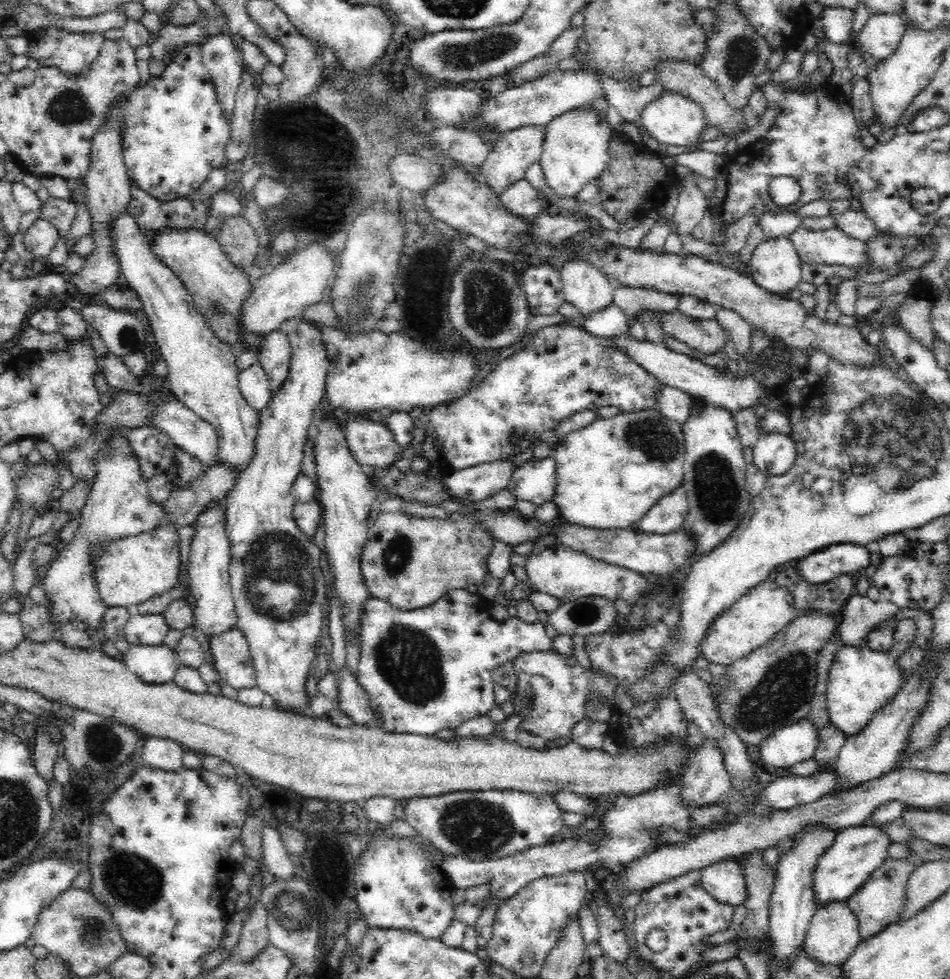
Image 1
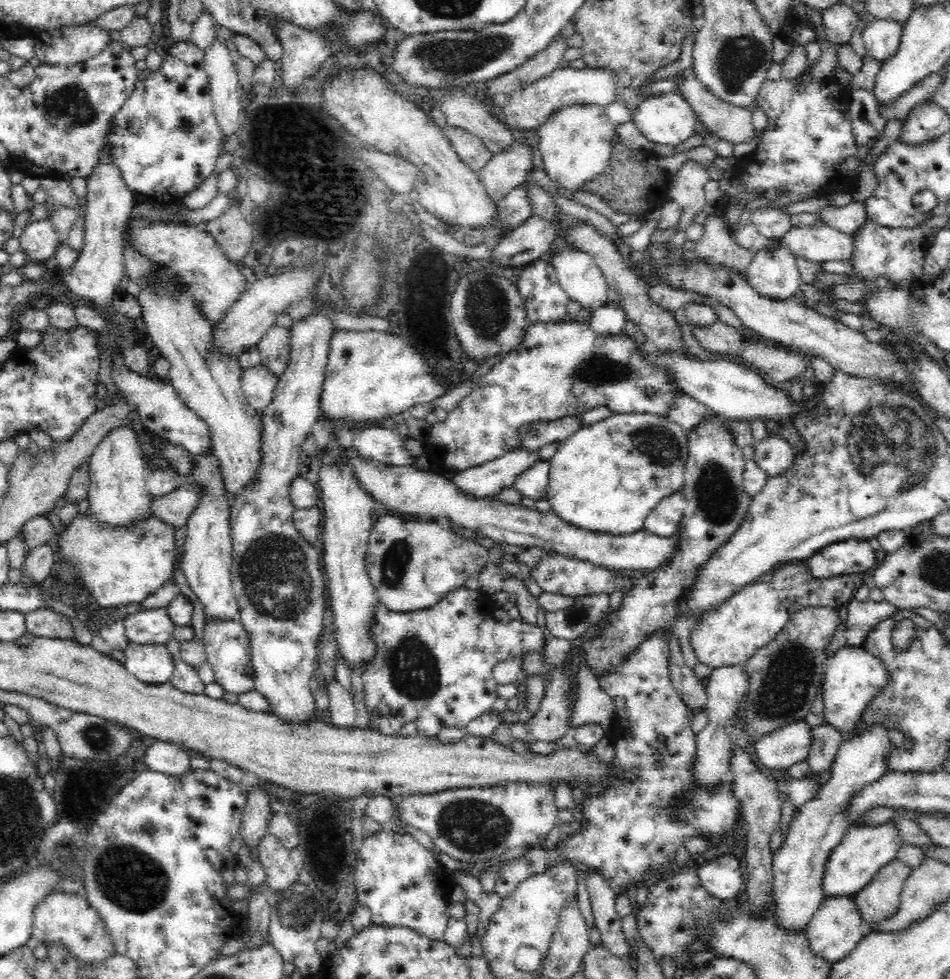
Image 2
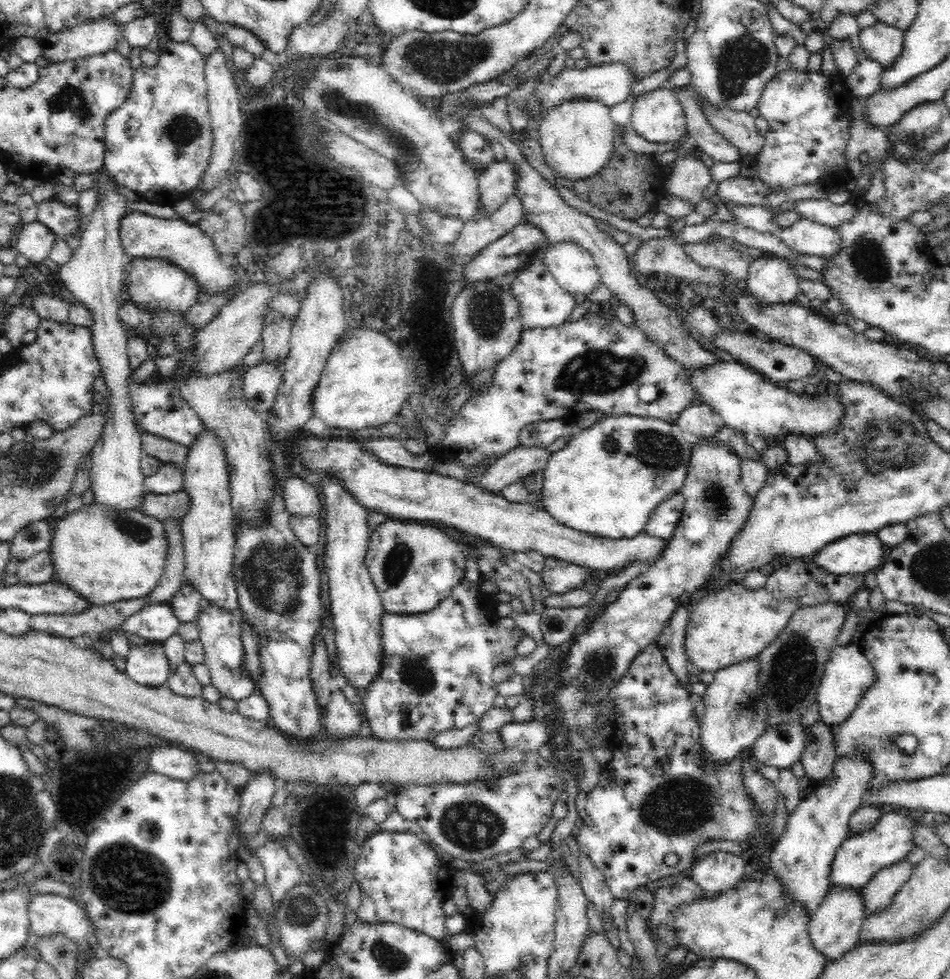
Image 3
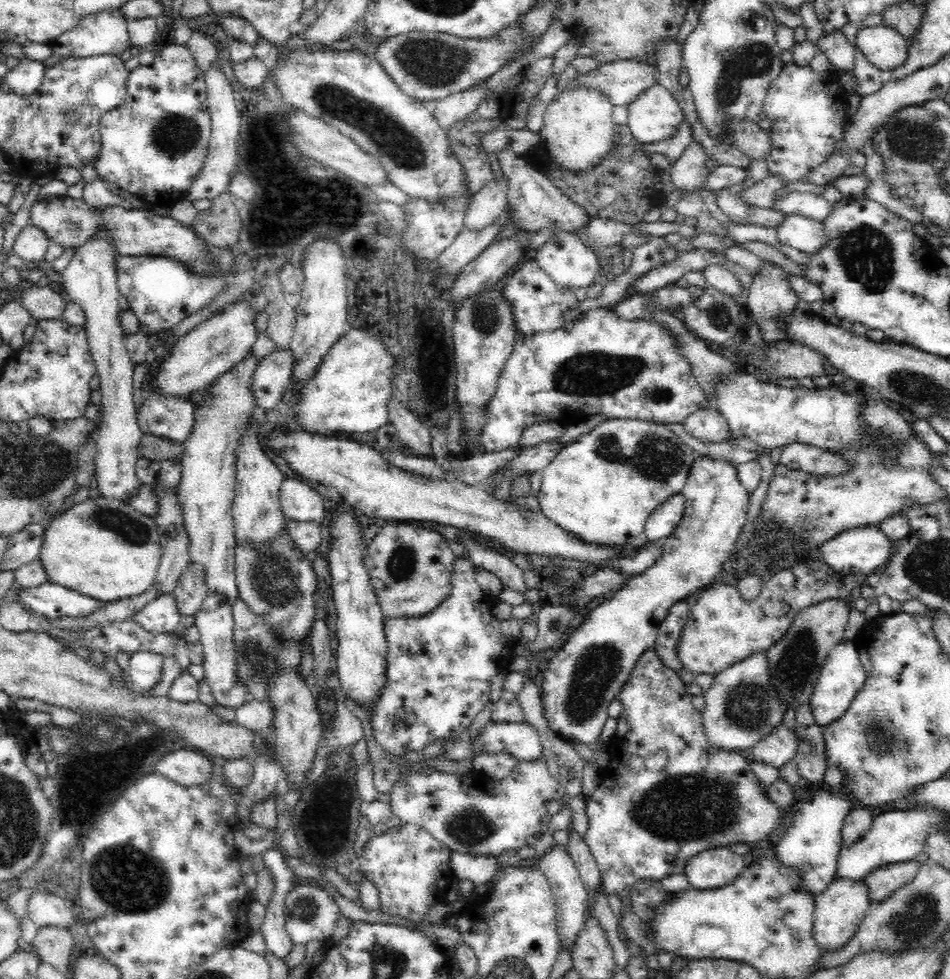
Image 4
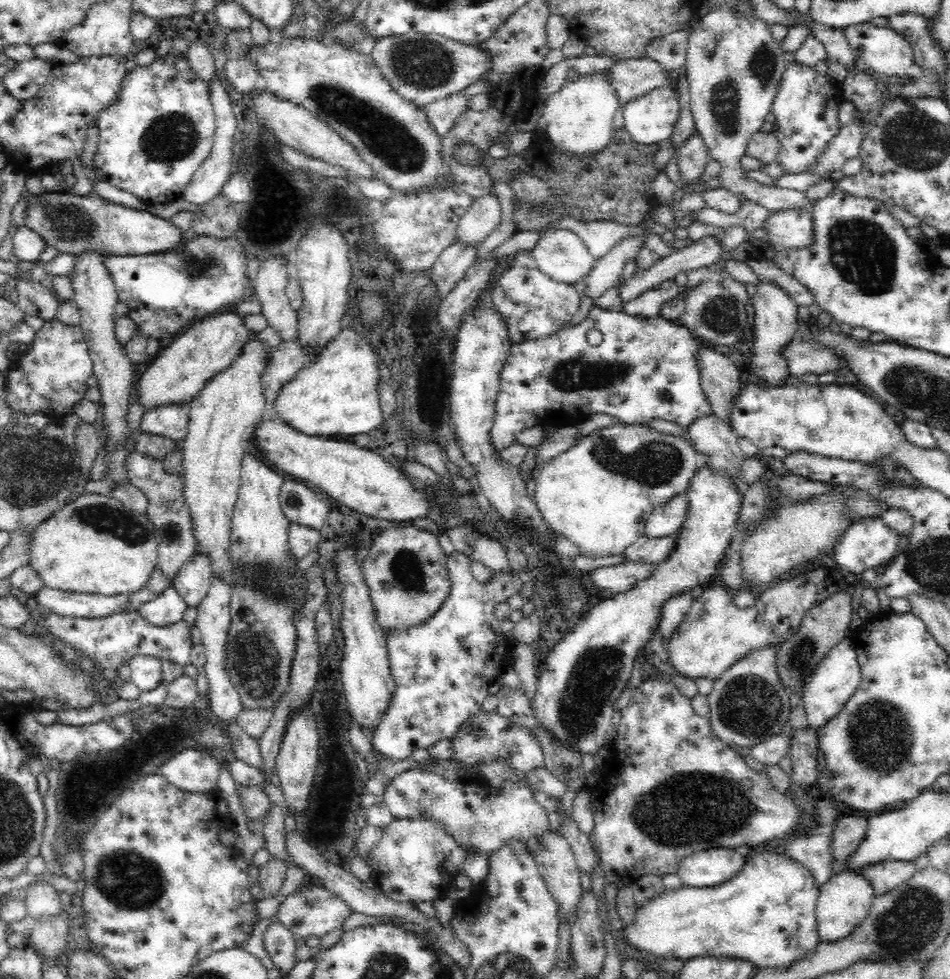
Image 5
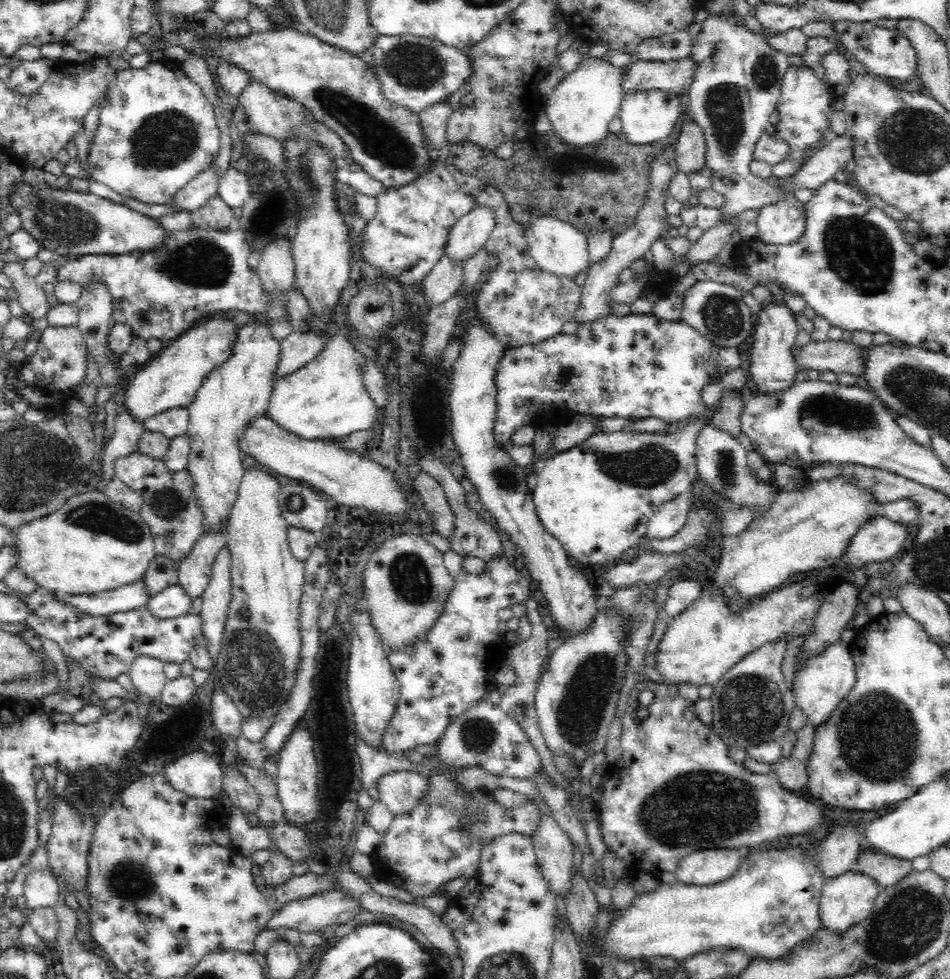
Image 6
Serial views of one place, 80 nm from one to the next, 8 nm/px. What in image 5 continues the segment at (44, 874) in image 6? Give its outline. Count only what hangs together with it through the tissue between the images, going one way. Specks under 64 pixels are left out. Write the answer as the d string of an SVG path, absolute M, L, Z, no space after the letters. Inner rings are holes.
M36 882L30 884L25 896L27 915L33 920L43 917L60 917L62 908L60 893L51 884Z

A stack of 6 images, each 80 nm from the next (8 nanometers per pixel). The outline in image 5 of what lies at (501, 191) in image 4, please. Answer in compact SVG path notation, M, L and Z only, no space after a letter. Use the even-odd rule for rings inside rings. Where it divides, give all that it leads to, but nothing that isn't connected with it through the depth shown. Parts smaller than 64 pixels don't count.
M495 192L477 196L460 219L456 237L462 243L480 243L497 226L501 219L502 207Z

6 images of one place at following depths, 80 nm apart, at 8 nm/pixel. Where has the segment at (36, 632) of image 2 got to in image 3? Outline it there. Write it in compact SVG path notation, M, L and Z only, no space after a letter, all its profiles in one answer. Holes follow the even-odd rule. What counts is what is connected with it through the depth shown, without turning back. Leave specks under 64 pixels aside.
M149 598L124 600L103 605L90 605L75 615L38 613L29 615L29 625L34 632L48 636L72 639L75 636L101 635L108 629L120 627L129 616L148 604Z

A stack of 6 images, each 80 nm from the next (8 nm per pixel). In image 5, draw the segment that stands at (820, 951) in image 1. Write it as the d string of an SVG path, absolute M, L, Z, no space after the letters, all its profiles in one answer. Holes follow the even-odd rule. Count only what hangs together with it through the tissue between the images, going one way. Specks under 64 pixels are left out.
M839 869L833 878L819 889L816 901L816 929L819 942L837 943L845 939L865 920L873 904L874 891L861 875Z

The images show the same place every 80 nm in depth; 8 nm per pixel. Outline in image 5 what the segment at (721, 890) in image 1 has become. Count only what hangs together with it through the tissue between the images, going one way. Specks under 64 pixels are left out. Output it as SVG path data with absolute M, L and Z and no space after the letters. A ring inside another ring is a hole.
M733 848L702 850L682 860L677 874L686 887L717 887L737 876L746 862Z

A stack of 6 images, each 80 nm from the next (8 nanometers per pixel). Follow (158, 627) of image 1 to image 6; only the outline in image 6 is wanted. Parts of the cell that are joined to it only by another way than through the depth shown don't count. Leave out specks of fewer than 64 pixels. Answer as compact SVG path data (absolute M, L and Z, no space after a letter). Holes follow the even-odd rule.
M176 584L149 598L143 607L156 620L168 620L188 614L191 606L191 598Z

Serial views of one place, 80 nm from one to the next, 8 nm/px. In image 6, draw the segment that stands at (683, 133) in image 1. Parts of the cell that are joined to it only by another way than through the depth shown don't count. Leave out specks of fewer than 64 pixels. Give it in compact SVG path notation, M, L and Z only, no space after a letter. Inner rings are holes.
M662 89L623 94L618 116L628 141L632 144L652 144L664 140L674 130L676 119L680 116L680 96Z

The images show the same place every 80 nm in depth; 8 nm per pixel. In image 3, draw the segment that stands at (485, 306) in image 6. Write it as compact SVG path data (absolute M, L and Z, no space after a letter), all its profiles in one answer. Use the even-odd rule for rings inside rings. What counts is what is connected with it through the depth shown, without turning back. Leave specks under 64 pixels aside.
M541 259L532 260L528 265L520 268L512 279L510 287L514 297L520 301L524 329L558 326L566 321L574 308L574 296L558 285L554 275L543 266Z

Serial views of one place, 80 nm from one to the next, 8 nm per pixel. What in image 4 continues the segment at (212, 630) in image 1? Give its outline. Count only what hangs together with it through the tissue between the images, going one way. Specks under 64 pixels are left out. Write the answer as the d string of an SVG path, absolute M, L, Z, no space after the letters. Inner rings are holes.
M252 353L233 370L226 375L218 378L217 384L213 387L207 404L208 409L197 409L195 413L196 425L192 430L188 441L183 444L181 456L181 479L176 492L178 502L182 505L182 519L188 539L189 562L195 566L202 567L203 582L205 582L208 594L217 594L225 598L227 603L232 605L239 599L237 591L235 573L235 548L236 535L234 519L231 511L234 504L234 485L235 485L235 456L233 455L240 432L246 432L248 419L250 417L262 417L260 410L254 404L250 384L252 384L252 374L258 366L258 360Z

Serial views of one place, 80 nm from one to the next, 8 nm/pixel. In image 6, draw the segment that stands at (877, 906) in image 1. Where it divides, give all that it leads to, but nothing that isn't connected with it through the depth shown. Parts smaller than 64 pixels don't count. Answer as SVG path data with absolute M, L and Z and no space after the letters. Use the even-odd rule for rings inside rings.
M866 850L860 852L854 870L874 880L880 890L897 886L913 872L910 861L897 860L886 855L874 855Z

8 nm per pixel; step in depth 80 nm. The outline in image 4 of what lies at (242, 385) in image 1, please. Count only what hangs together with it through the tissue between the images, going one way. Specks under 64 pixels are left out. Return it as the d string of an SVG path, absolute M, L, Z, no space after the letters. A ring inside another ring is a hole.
M276 350L266 355L252 374L250 393L261 414L272 410L282 400L283 392L290 386L292 358L289 350Z

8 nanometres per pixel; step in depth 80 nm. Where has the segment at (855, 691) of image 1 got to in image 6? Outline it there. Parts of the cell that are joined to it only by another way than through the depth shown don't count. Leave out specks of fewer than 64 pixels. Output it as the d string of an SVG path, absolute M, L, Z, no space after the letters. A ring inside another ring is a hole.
M840 642L831 645L824 653L812 660L806 660L804 666L795 673L793 681L793 698L802 709L812 726L824 724L834 708L852 692L856 684L856 664L852 657L851 643Z

